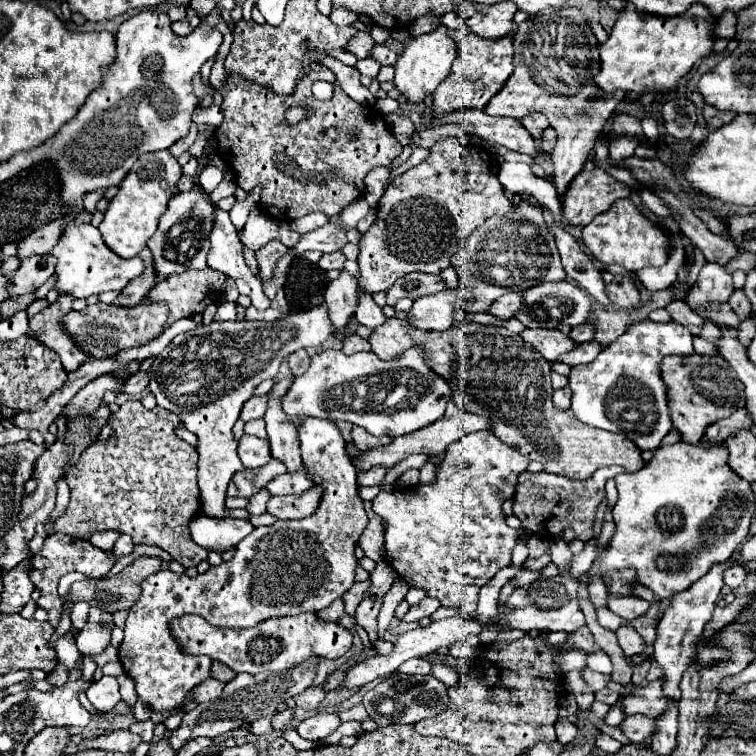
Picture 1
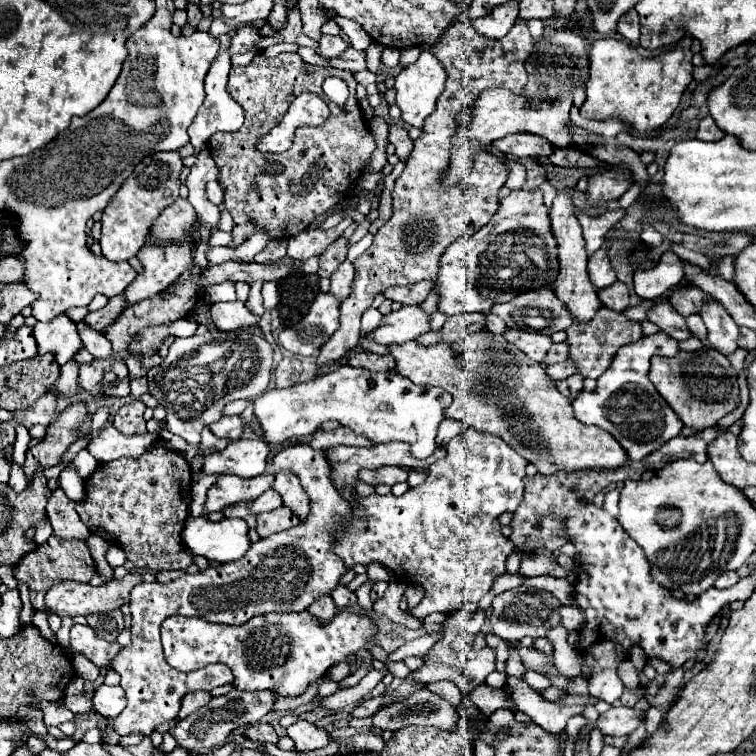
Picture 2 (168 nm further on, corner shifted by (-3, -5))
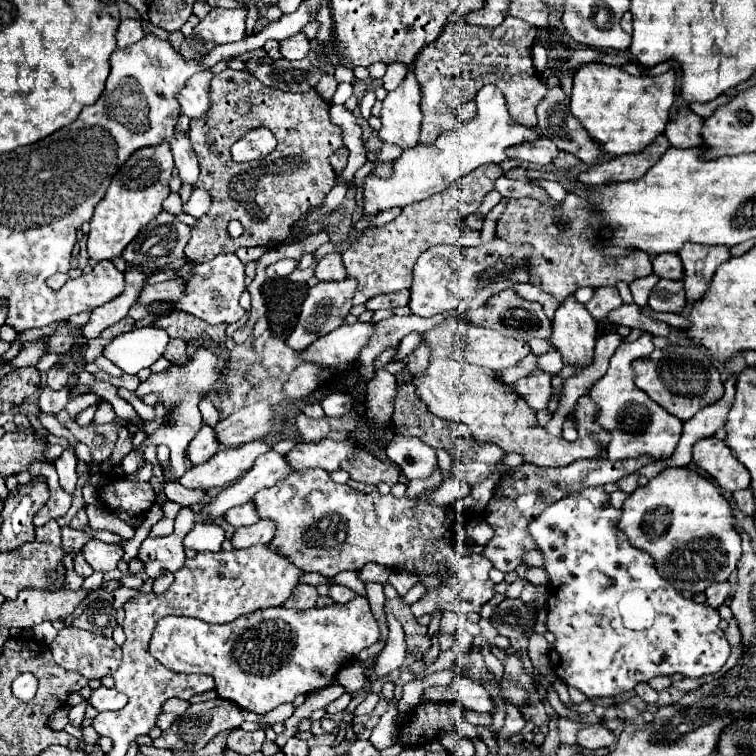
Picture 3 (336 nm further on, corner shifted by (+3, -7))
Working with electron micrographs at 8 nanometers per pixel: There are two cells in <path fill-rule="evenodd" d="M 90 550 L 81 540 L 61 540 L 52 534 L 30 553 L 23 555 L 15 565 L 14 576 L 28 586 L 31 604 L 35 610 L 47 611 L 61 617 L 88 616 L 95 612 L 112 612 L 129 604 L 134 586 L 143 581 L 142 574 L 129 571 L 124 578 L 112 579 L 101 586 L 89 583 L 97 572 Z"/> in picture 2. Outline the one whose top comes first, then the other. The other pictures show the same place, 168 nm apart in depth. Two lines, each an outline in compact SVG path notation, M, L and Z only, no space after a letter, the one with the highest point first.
M52 534L43 544L23 555L21 561L15 565L14 576L18 581L26 583L30 589L30 600L34 609L47 611L45 597L48 590L55 584L63 580L89 583L92 576L96 574L96 564L90 554L85 542L81 540L61 540L61 538Z
M129 571L124 578L112 579L101 586L92 586L90 583L74 580L63 580L48 590L45 603L48 613L54 613L61 617L88 616L95 612L112 612L129 604L129 596L134 586L143 581L142 574L136 571Z

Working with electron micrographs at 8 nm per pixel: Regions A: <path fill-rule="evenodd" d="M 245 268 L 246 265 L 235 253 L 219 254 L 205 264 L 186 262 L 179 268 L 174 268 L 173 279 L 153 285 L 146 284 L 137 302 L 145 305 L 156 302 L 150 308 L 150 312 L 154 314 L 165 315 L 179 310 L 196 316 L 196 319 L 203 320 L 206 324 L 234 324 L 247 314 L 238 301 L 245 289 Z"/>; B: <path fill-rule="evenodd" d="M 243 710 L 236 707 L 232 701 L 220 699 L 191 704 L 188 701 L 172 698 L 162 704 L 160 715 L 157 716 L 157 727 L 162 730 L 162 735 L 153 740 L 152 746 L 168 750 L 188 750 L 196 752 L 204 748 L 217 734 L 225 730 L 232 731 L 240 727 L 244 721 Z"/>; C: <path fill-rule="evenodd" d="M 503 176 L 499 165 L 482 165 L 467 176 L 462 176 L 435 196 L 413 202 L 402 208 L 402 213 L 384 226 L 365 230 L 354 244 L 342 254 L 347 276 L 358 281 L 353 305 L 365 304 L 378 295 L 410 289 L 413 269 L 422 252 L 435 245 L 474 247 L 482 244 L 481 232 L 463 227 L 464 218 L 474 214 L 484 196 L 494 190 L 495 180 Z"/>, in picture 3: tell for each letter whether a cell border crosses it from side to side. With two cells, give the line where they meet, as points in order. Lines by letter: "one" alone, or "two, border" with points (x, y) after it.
A: two, border (174, 278), (179, 278), (183, 282), (184, 287), (181, 294), (174, 300), (156, 302)
B: two, border (189, 703), (176, 718), (163, 731)
C: one

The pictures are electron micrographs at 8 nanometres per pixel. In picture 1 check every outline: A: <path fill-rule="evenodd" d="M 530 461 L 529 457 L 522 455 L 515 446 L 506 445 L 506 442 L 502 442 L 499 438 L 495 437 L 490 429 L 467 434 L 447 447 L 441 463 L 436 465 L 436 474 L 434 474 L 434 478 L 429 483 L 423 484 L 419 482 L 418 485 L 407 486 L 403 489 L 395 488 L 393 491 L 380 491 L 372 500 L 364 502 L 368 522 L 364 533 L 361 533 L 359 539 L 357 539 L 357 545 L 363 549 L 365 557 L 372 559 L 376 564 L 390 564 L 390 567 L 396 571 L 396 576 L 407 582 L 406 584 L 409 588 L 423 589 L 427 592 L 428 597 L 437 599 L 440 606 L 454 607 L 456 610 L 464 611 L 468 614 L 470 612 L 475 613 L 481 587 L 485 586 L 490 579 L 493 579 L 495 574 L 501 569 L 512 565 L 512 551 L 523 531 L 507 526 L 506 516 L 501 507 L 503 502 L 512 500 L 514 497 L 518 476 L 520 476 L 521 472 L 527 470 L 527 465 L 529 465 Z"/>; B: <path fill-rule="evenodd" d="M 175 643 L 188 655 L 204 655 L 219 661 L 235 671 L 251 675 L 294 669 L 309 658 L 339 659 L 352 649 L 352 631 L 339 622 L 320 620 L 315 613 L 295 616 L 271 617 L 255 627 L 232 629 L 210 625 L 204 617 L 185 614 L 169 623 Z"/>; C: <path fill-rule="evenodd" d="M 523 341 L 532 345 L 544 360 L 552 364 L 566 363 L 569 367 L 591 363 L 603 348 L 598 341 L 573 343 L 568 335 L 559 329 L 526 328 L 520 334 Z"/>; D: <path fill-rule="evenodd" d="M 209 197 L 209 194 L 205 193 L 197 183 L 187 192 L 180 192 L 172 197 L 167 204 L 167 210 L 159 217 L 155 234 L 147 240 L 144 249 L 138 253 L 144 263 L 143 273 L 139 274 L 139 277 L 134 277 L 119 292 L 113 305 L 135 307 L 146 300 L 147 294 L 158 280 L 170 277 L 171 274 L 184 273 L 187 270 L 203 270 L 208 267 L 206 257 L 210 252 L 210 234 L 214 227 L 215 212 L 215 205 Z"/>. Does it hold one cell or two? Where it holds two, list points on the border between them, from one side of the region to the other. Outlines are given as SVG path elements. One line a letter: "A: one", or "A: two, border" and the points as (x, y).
A: two, border (372, 500), (371, 508), (382, 524), (384, 562)
B: one
C: two, border (578, 344), (564, 353), (551, 361)
D: two, border (147, 246), (151, 253), (153, 268), (158, 279)

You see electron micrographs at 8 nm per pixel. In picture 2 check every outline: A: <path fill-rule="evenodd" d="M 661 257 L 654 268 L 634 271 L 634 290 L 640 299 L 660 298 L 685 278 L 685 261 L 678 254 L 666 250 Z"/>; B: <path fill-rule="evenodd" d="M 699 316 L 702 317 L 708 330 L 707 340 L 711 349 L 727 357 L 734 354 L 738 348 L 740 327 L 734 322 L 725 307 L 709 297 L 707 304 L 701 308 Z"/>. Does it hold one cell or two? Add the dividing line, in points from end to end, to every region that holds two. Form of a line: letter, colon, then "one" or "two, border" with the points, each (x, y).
A: one
B: one

